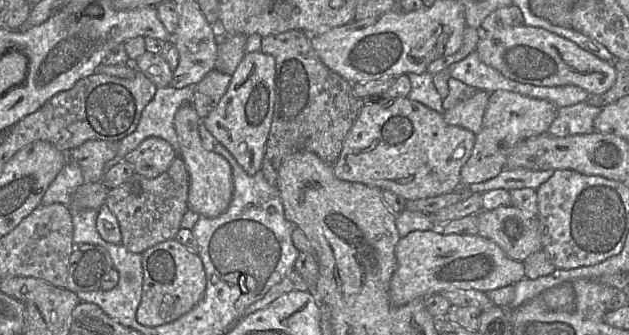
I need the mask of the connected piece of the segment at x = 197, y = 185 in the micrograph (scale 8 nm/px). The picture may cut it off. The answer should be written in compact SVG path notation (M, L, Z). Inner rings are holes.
M192 103L182 105L175 114L174 127L179 140L179 154L189 173L188 209L200 216L215 218L224 213L233 195L232 169L229 162L202 144L199 134L200 117Z

